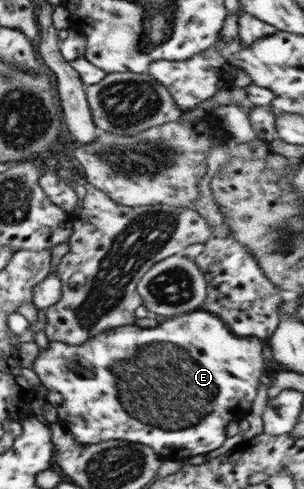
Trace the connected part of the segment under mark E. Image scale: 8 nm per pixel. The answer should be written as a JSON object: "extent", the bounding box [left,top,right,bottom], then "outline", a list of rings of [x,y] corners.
{"extent":[32,309,267,463],"outline":[[[202,309],[195,310],[181,316],[171,317],[159,324],[157,328],[144,328],[138,325],[124,325],[110,328],[80,345],[72,345],[59,341],[50,341],[48,347],[41,349],[37,358],[33,361],[32,370],[40,378],[40,384],[47,389],[46,404],[57,411],[56,422],[73,434],[73,438],[82,447],[100,442],[113,442],[125,440],[130,443],[144,444],[152,450],[163,461],[176,461],[184,463],[189,458],[198,455],[207,455],[217,450],[227,440],[227,426],[231,422],[238,423],[247,417],[251,410],[253,401],[259,389],[259,381],[264,380],[264,368],[267,350],[264,341],[257,337],[238,336],[225,324],[225,321],[215,314]]]}

